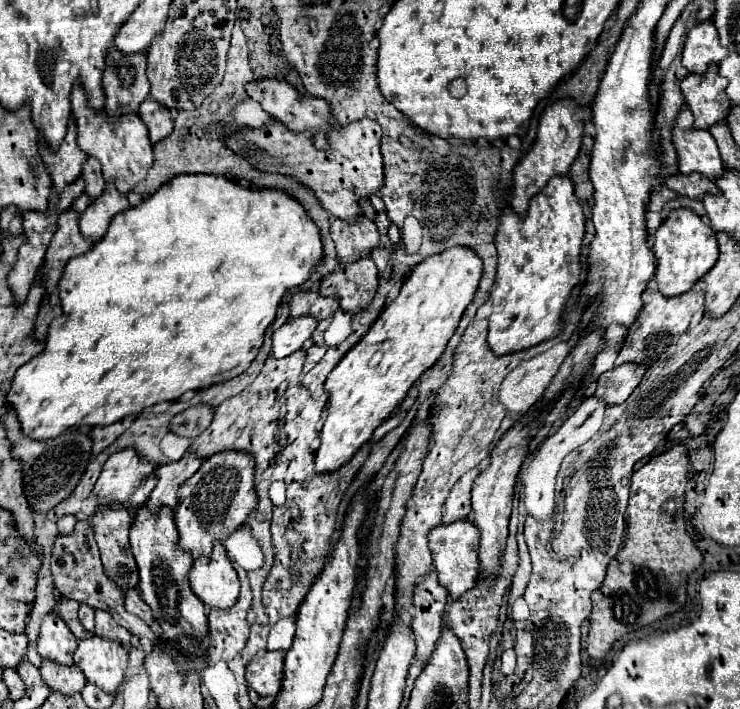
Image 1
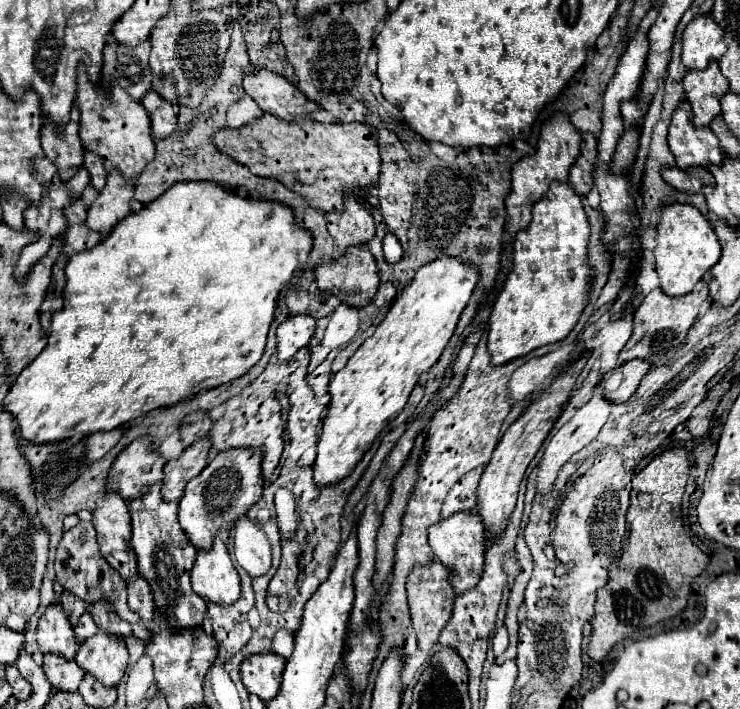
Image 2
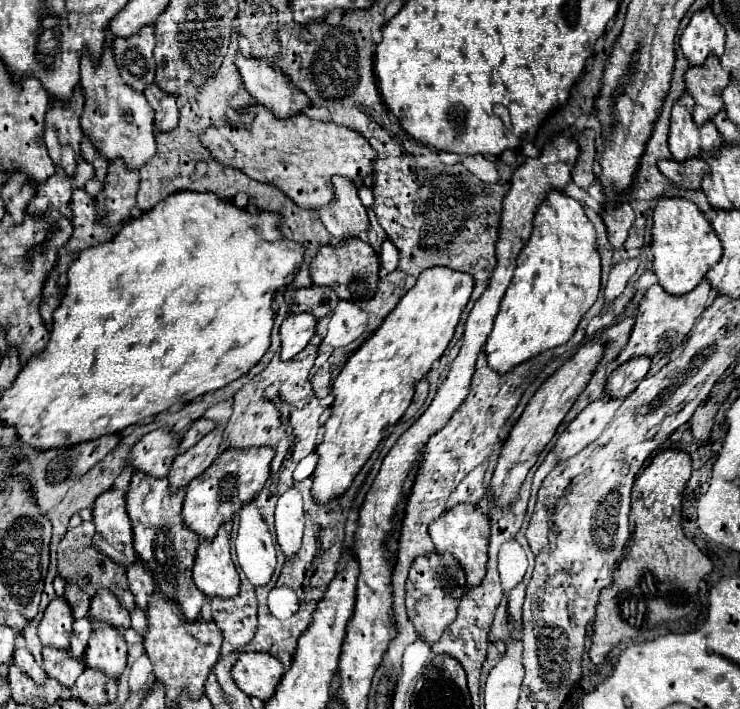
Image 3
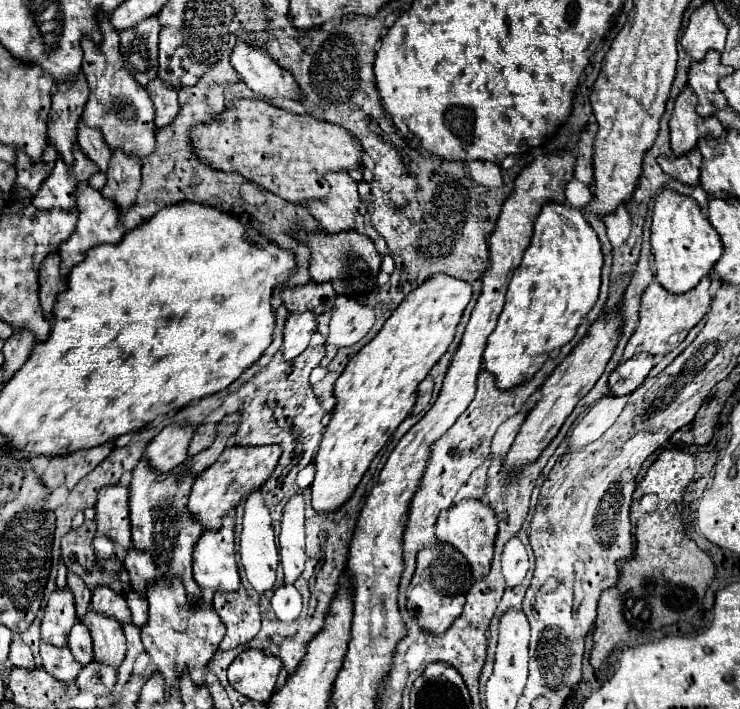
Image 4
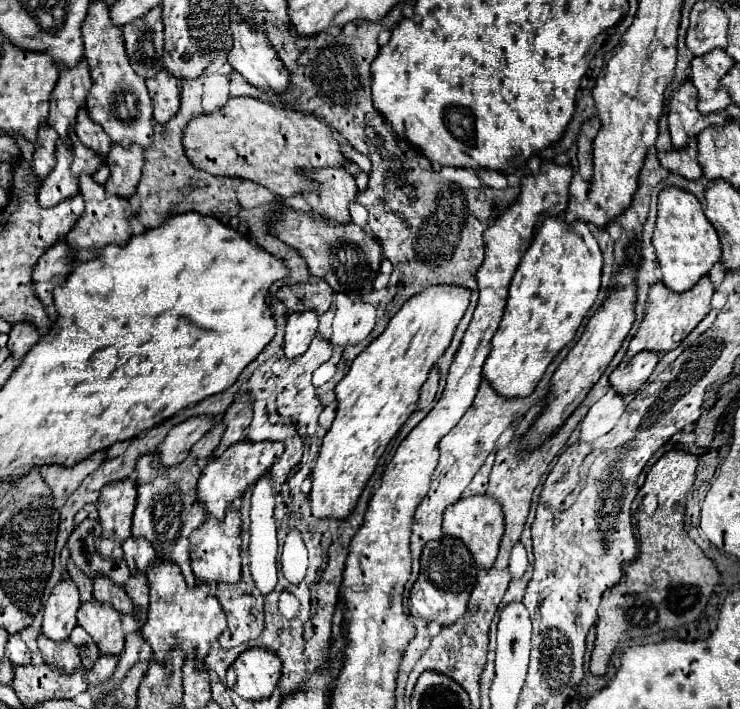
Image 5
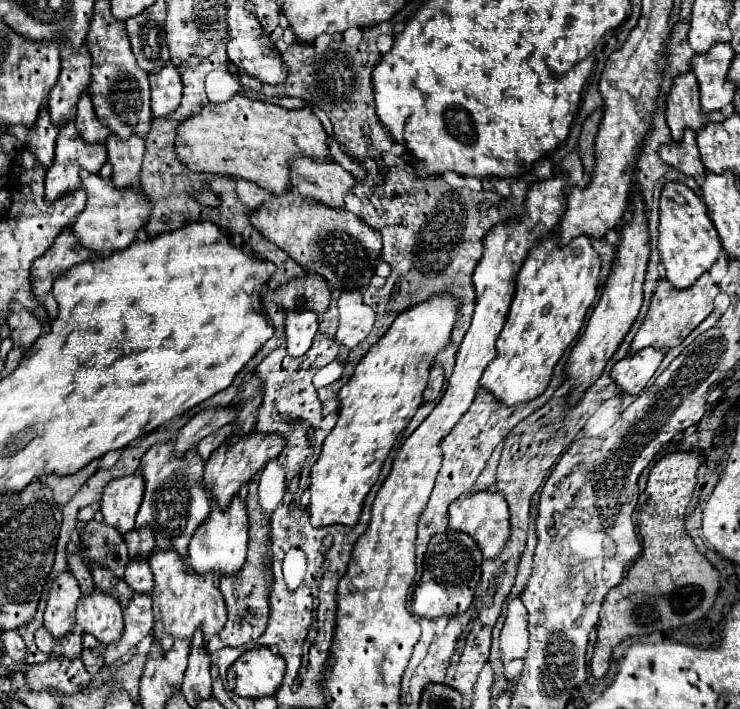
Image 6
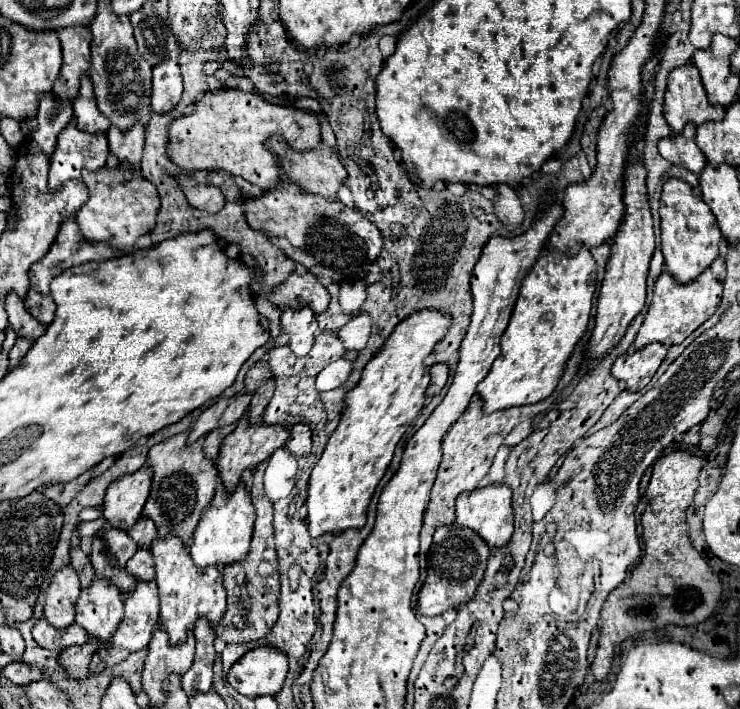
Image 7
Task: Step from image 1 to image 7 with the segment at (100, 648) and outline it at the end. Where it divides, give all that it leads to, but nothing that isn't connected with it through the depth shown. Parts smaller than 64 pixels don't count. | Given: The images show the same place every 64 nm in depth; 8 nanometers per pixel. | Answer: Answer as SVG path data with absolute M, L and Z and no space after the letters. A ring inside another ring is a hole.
M94 578L76 602L76 624L80 624L92 638L108 642L120 626L122 612L124 602L118 588L106 580Z

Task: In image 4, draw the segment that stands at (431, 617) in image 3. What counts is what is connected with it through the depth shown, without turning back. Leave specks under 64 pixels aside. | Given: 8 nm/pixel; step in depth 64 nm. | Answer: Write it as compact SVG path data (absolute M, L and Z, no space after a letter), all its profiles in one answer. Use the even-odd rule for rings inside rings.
M448 544L424 548L416 558L416 572L408 584L406 608L422 630L428 630L428 634L438 636L462 614L462 606L466 602L466 592L470 586L470 566L462 554L458 554Z

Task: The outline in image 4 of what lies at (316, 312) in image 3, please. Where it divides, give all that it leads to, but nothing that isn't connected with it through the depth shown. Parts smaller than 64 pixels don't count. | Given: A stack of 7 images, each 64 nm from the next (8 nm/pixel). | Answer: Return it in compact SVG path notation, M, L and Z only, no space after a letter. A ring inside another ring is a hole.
M310 282L306 286L284 288L282 302L290 312L310 310L312 314L320 316L320 314L334 308L336 292L334 292L332 284L314 284L314 282Z

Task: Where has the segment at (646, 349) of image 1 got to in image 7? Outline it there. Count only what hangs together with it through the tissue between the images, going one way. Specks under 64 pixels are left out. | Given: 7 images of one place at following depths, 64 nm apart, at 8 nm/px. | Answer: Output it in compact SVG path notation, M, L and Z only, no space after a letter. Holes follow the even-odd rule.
M704 270L692 284L678 284L668 272L664 272L654 284L654 296L646 312L644 324L634 338L634 348L642 348L652 342L664 346L674 346L684 342L704 320L708 320L722 298L722 284L712 276L710 270Z

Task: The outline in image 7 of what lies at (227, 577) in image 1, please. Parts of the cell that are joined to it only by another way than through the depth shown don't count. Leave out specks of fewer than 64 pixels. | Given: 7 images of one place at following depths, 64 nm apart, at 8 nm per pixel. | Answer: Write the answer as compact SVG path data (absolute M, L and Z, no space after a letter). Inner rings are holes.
M238 484L232 494L226 494L224 488L218 486L216 494L214 494L210 506L206 508L206 512L194 532L194 538L192 538L190 554L192 554L194 564L198 568L208 568L208 566L226 568L226 566L232 566L232 564L244 560L244 556L248 554L248 548L250 548L254 518L256 518L254 506L250 502L250 494L244 490L244 484Z

